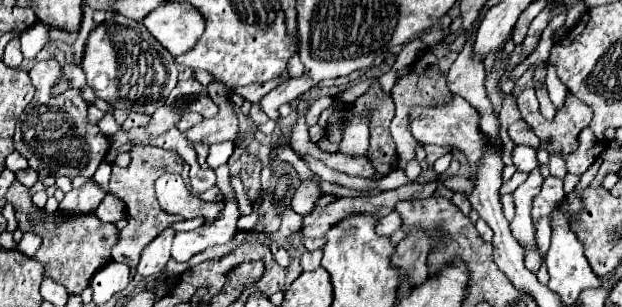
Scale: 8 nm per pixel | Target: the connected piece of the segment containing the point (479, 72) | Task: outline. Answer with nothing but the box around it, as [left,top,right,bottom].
[447,39,499,137]

